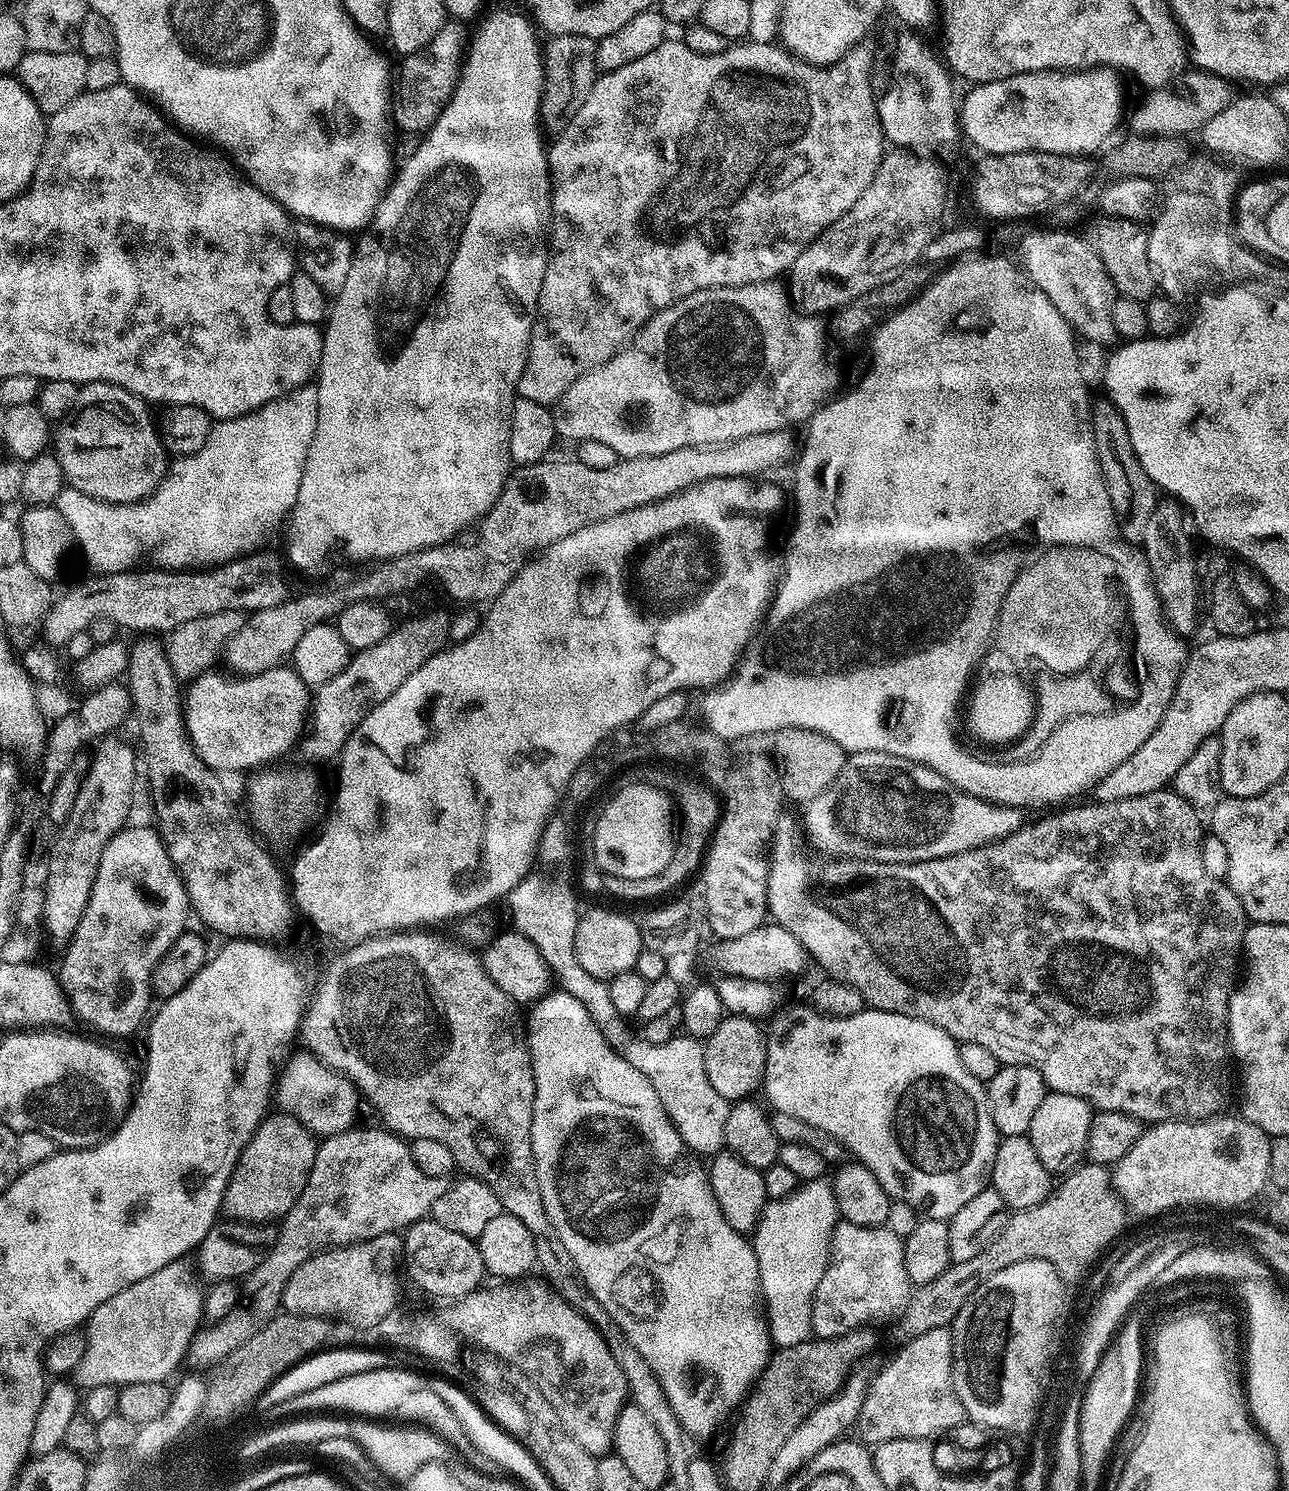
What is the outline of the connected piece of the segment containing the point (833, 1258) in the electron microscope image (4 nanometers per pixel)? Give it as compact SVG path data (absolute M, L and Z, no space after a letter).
M847 1222L837 1223L832 1232L828 1265L812 1299L812 1336L830 1340L869 1325L870 1320L882 1320L899 1313L914 1288L908 1279L903 1252L904 1240L887 1226L871 1228Z

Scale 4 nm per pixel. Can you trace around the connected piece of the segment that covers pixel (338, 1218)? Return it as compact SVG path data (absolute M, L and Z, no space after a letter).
M353 1126L344 1132L333 1136L325 1136L316 1145L314 1166L308 1175L306 1186L302 1194L298 1194L298 1202L279 1221L280 1233L276 1236L276 1245L273 1243L262 1262L246 1278L246 1302L237 1304L230 1314L220 1320L209 1323L197 1331L188 1347L187 1363L196 1368L208 1368L220 1363L231 1352L238 1350L246 1338L254 1338L258 1330L262 1330L272 1321L272 1317L281 1311L286 1282L290 1282L290 1274L302 1266L317 1252L329 1248L344 1248L347 1244L357 1244L370 1238L378 1238L378 1234L387 1232L399 1233L407 1229L408 1225L416 1220L425 1219L431 1208L448 1189L449 1181L445 1178L430 1178L430 1174L422 1174L418 1166L414 1166L414 1158L410 1154L408 1144L395 1132L385 1130L383 1127L360 1128Z

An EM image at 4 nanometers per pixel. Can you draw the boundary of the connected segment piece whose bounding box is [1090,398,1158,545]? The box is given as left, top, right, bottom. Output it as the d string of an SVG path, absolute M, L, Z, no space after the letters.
M1101 398L1090 408L1092 417L1092 437L1096 443L1096 458L1100 462L1100 473L1106 482L1106 494L1110 494L1110 506L1114 506L1116 521L1120 532L1131 544L1139 545L1145 533L1146 522L1150 519L1158 501L1156 483L1142 470L1142 462L1134 454L1134 446L1130 442L1130 430L1126 430L1126 422L1122 414L1112 405L1112 401Z

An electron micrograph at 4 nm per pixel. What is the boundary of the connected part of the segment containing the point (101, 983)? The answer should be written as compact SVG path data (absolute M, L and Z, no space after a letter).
M132 824L117 831L102 852L94 878L94 890L90 890L90 902L86 902L86 914L82 914L82 922L78 922L74 938L63 949L61 956L64 957L58 967L58 979L64 987L64 995L72 1003L75 1019L89 1024L104 1036L128 1036L140 1023L143 1025L149 1015L148 1000L153 999L150 983L154 966L185 932L187 924L184 923L188 916L190 920L184 883L170 862L159 831L151 825Z

